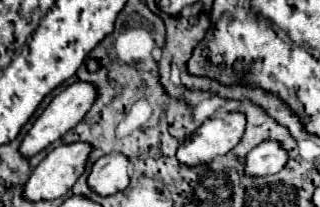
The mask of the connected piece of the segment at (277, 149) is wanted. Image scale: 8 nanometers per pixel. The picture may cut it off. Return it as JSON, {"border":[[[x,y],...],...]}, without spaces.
{"border":[[[265,140],[247,154],[245,172],[249,176],[277,174],[285,166],[285,160],[289,160],[285,148],[281,148],[277,140]]]}

